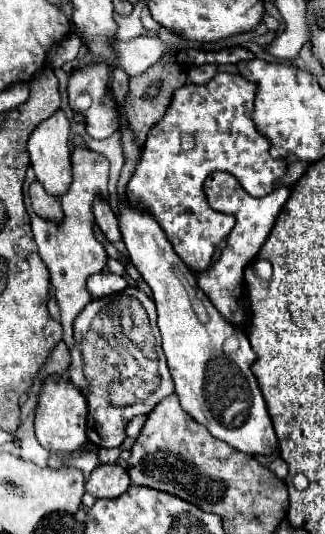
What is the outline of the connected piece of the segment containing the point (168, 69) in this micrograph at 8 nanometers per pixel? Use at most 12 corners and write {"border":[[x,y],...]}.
{"border":[[177,62],[129,80],[123,110],[139,146],[187,84]]}

